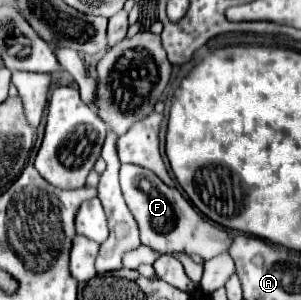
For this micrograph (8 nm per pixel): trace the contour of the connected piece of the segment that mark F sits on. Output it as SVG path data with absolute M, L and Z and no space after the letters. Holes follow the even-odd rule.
M122 165L120 185L122 185L126 205L138 223L140 239L154 253L164 255L164 253L176 251L176 243L186 243L186 251L190 255L196 253L204 259L212 259L228 251L232 235L226 229L220 229L216 223L204 219L202 213L196 207L192 207L190 201L182 195L182 191L170 189L168 185L164 185L150 169L144 169L138 165ZM144 179L146 179L146 189L140 187Z

